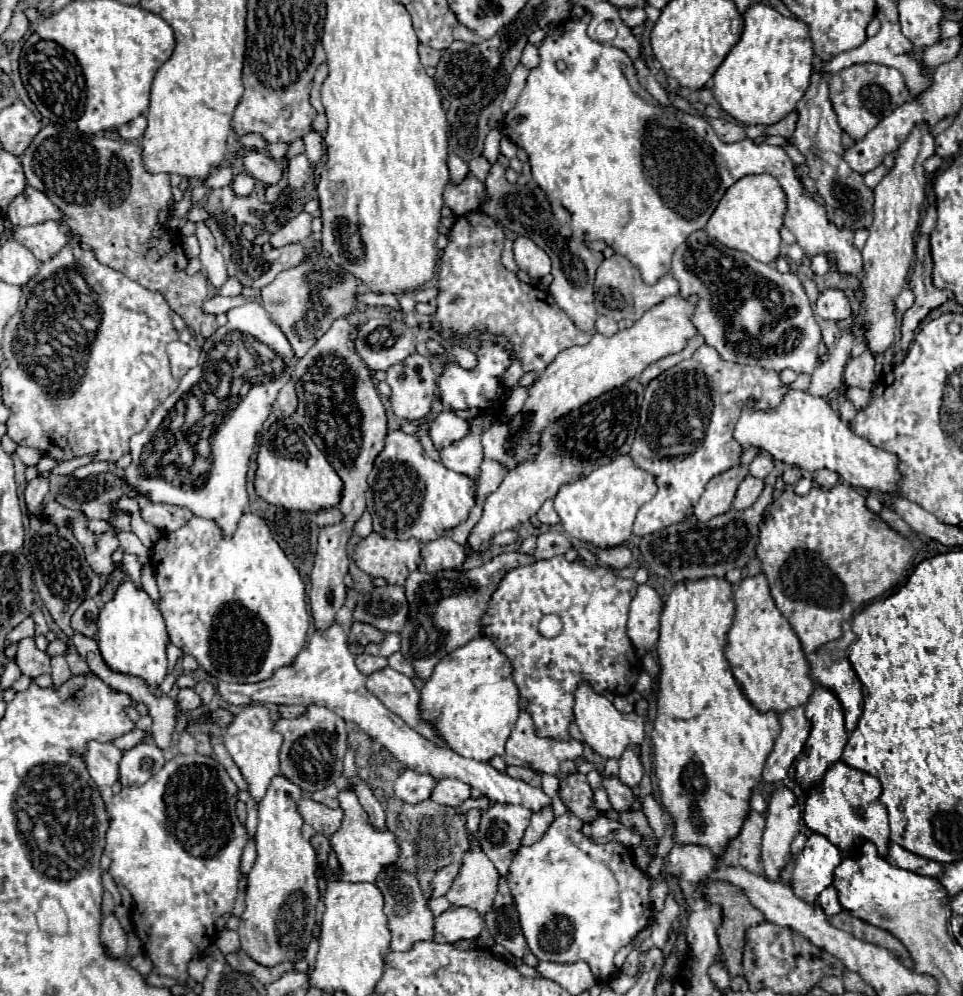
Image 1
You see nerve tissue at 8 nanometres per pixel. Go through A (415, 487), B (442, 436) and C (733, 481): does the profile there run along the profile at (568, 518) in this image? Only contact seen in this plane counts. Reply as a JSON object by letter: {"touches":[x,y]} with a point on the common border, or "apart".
{"A":"apart","B":"apart","C":"apart"}

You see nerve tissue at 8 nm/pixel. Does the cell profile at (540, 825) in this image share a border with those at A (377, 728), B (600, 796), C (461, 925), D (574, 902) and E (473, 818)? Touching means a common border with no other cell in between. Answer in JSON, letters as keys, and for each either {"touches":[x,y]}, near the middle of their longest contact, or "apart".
{"A":{"touches":[541,808]},"B":"apart","C":"apart","D":{"touches":[540,837]},"E":"apart"}

